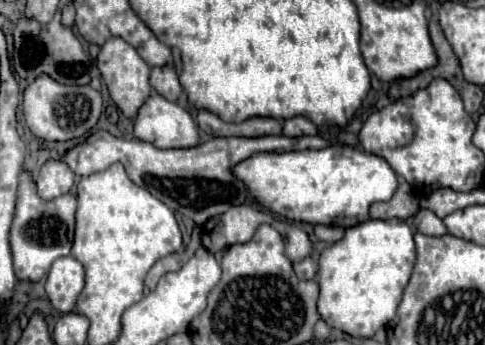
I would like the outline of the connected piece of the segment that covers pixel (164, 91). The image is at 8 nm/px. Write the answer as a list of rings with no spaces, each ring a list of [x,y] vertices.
[[[161,66],[161,68],[151,68],[151,78],[149,78],[151,86],[155,92],[159,92],[161,96],[165,96],[167,100],[177,102],[177,98],[181,96],[183,88],[179,84],[177,72],[171,66]]]

